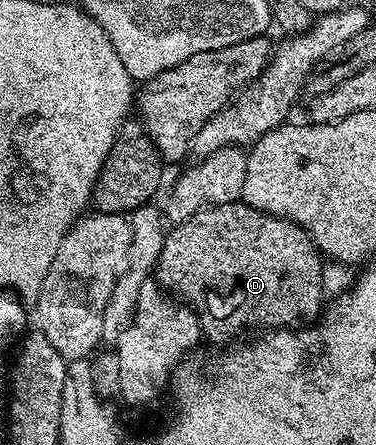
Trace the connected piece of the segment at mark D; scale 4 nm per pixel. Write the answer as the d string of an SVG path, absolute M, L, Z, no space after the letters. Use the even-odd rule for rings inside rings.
M237 201L207 207L205 211L194 213L194 217L185 223L175 224L165 234L160 260L154 268L154 279L177 300L191 305L205 316L208 314L209 319L203 320L202 331L207 338L209 335L216 339L219 335L240 335L247 327L299 329L315 324L322 313L320 301L325 298L322 291L324 264L314 241L297 223Z

